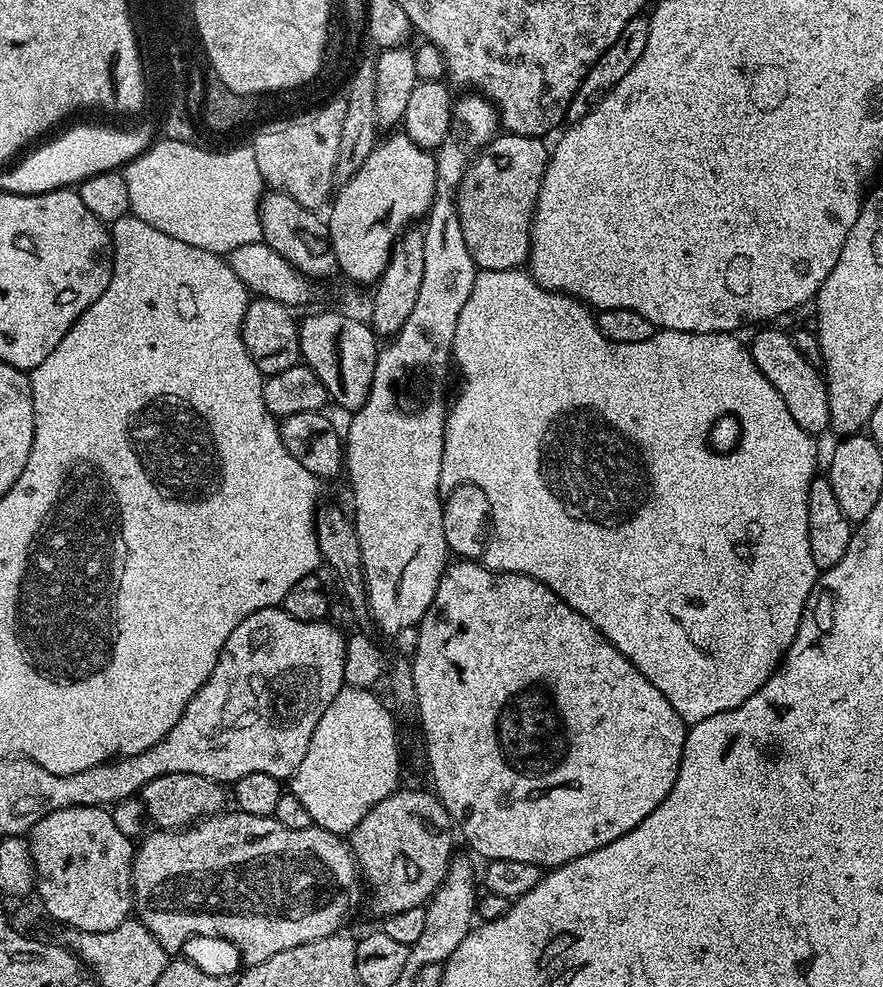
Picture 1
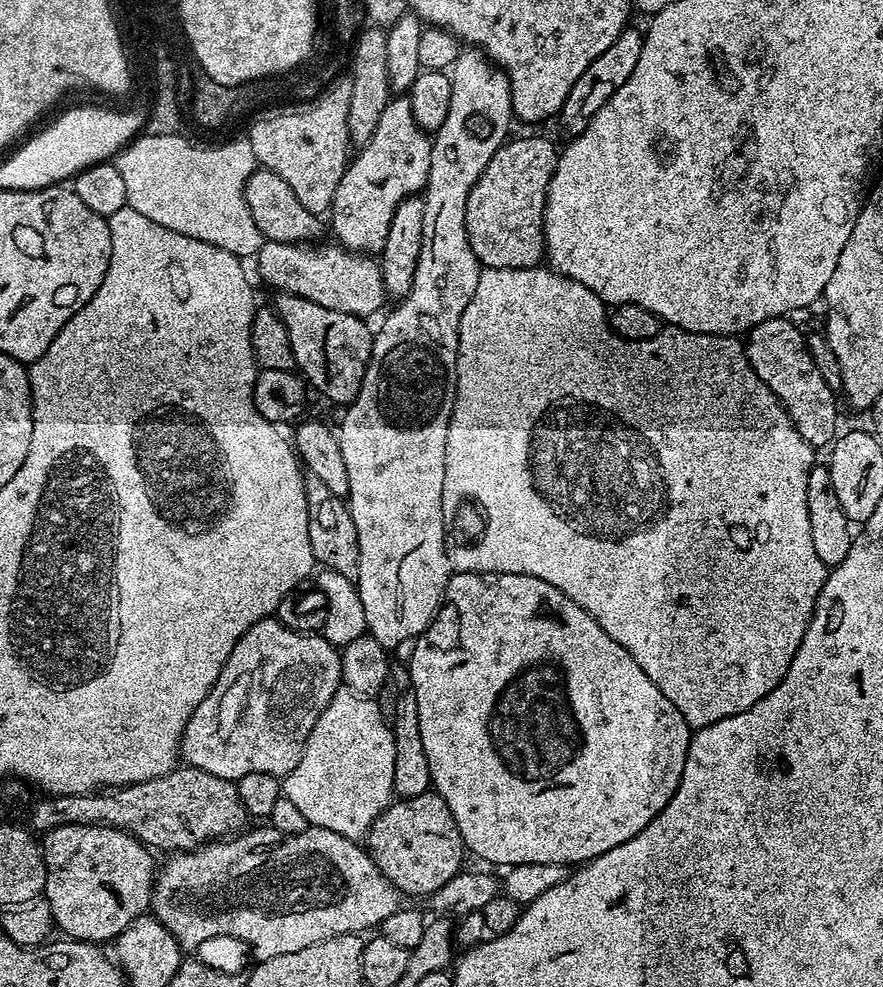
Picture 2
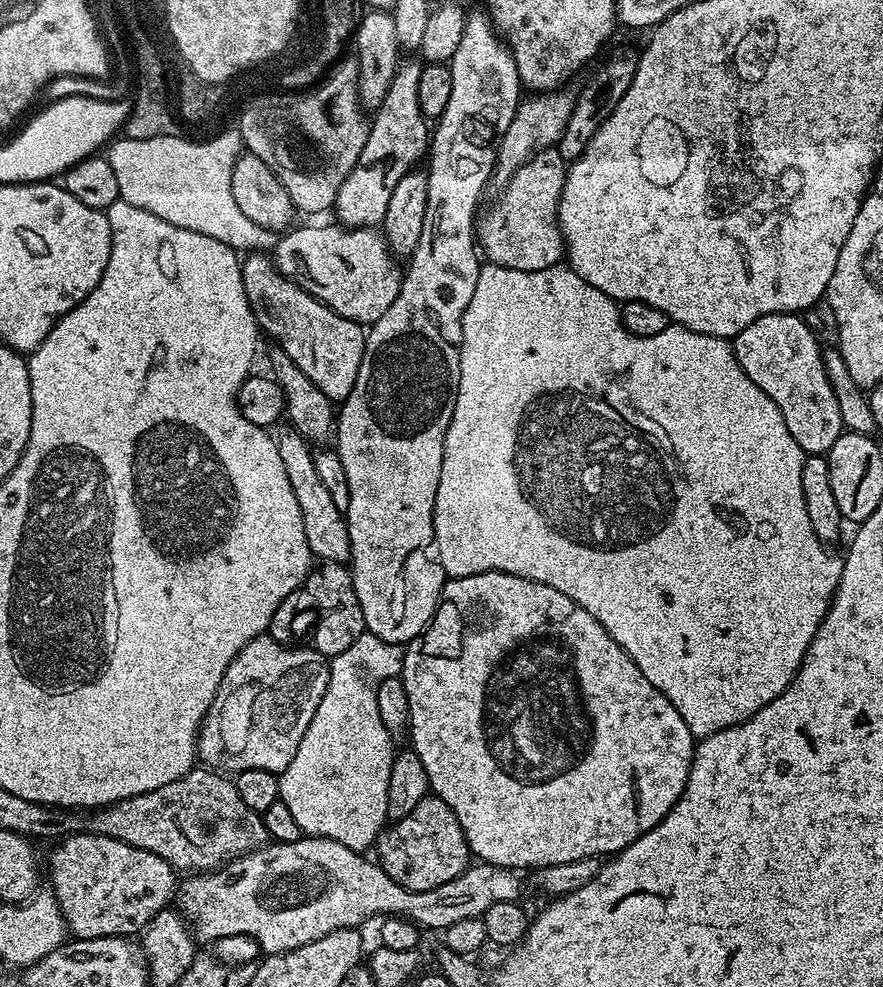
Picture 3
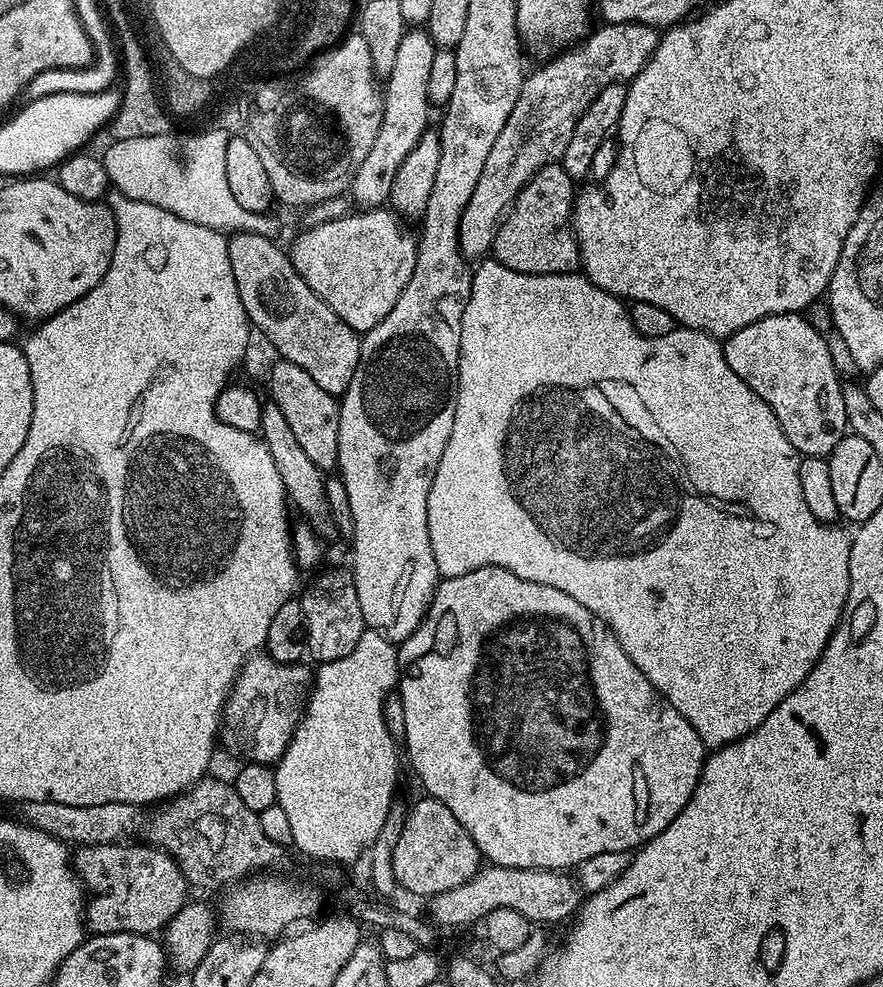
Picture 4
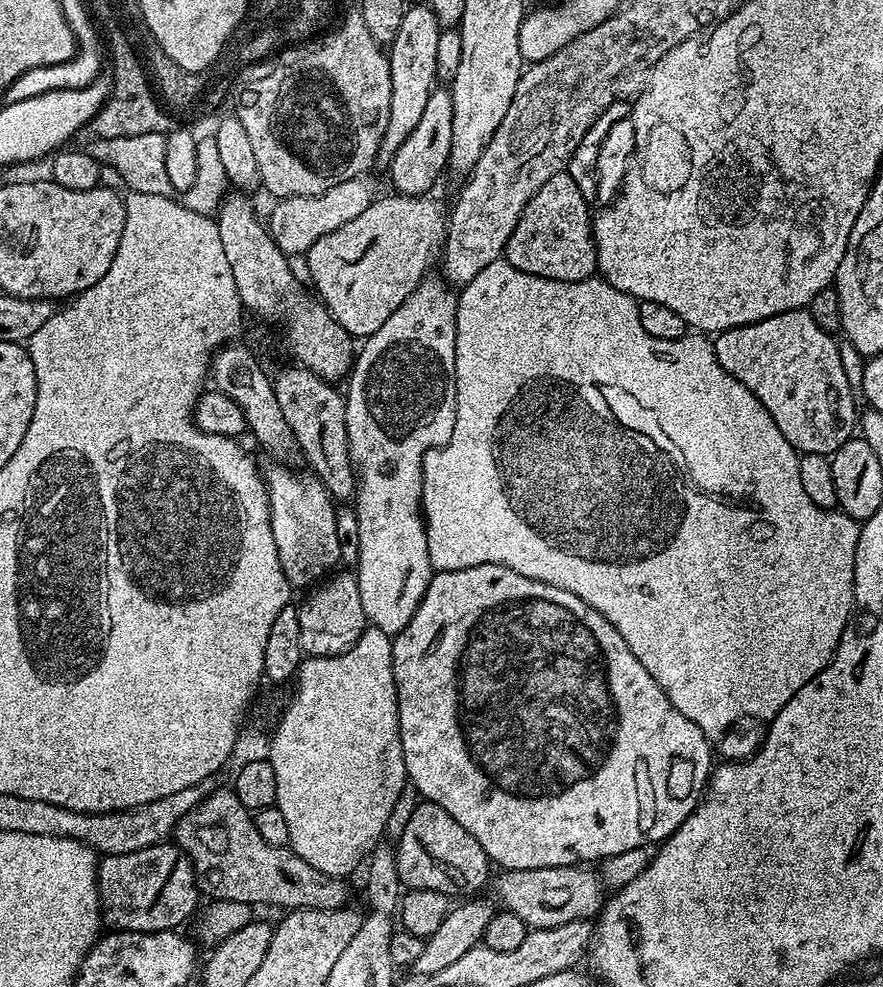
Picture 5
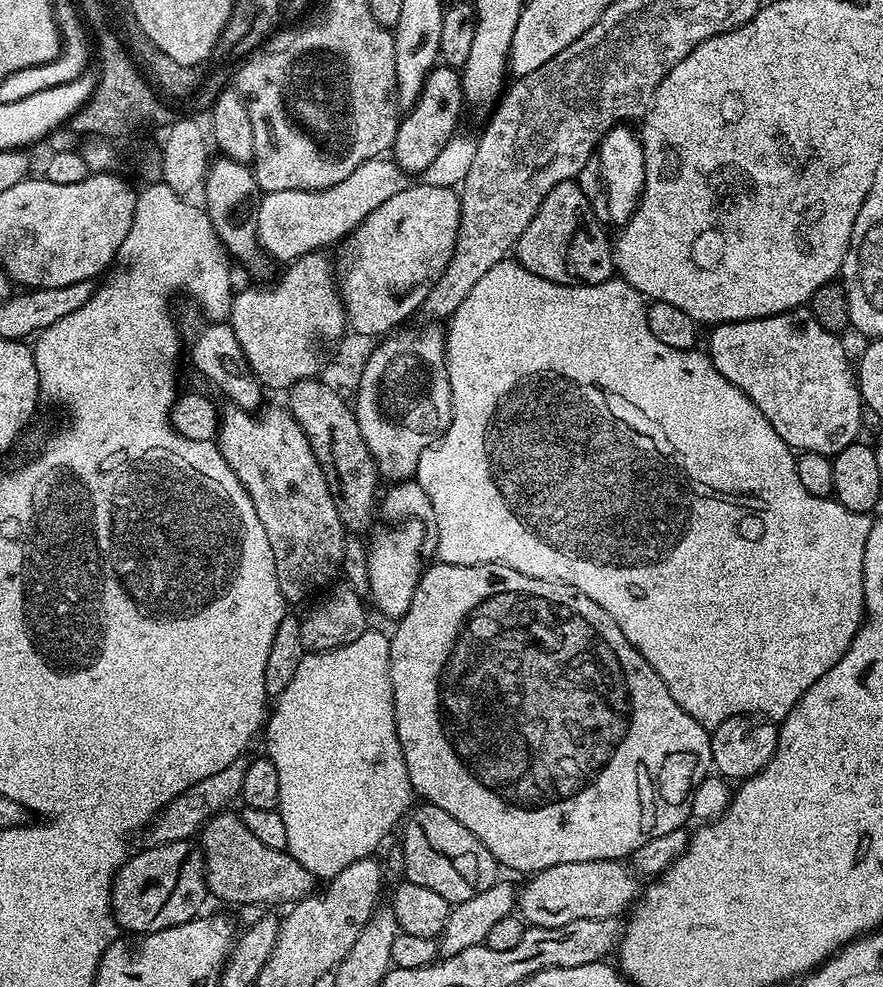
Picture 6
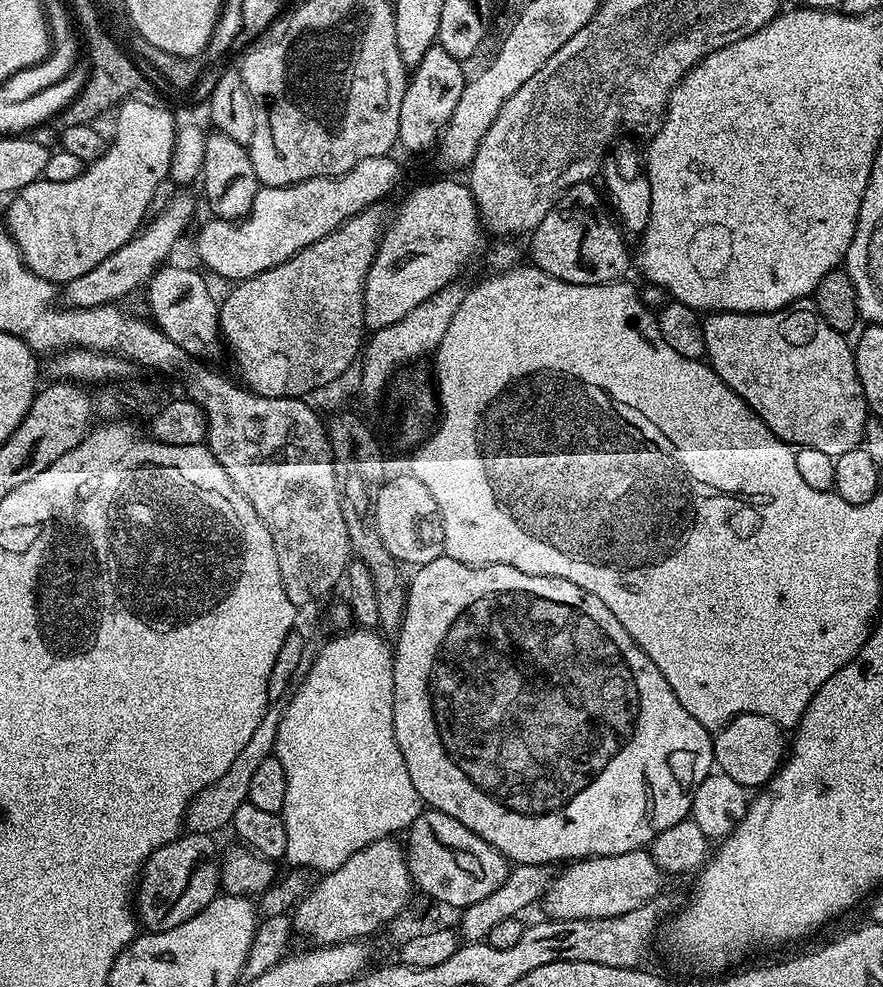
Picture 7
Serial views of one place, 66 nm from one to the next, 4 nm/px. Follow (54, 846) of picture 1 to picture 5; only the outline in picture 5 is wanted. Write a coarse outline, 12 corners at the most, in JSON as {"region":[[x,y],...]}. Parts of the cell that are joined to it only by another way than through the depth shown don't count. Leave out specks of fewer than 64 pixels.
{"region":[[172,842],[105,855],[100,914],[118,932],[191,921],[196,872]]}

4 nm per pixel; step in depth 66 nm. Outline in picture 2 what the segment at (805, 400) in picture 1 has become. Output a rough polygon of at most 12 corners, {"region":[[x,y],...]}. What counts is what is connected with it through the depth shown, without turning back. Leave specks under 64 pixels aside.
{"region":[[779,316],[744,352],[813,449],[838,435],[837,393]]}

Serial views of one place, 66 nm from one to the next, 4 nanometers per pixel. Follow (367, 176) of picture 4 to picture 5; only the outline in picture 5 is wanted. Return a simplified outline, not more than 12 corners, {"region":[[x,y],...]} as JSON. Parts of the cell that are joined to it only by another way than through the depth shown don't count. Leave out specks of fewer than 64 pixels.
{"region":[[427,3],[405,7],[387,49],[386,166],[437,87],[440,23]]}

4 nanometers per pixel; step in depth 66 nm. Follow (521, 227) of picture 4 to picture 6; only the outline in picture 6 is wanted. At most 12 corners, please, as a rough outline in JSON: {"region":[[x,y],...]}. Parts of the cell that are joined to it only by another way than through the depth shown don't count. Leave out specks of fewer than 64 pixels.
{"region":[[576,180],[558,182],[515,259],[559,284],[613,279],[613,241]]}

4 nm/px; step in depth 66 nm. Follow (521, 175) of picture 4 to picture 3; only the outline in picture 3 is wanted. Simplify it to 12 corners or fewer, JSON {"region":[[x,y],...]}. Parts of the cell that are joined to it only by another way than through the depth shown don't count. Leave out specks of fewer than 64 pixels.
{"region":[[577,97],[521,99],[496,149],[503,186],[531,156],[559,142]]}

